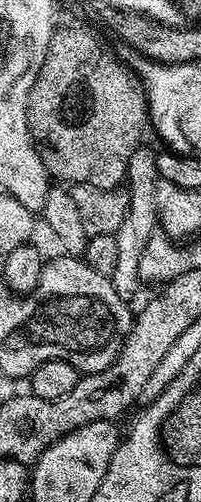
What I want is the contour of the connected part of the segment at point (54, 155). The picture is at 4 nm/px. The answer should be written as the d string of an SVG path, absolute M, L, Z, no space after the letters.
M58 29L47 48L47 56L37 73L33 91L29 94L29 131L37 146L50 179L61 184L94 186L104 190L118 189L126 181L125 173L131 152L142 145L141 133L147 130L145 88L135 80L133 71L112 49L101 47L101 42L85 30Z

